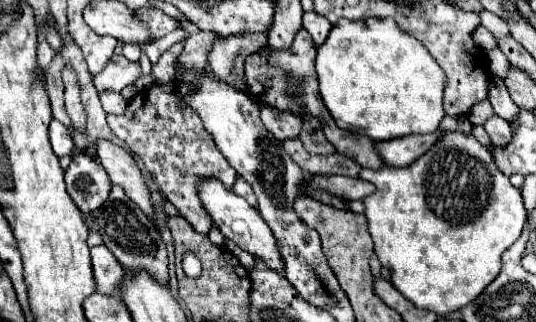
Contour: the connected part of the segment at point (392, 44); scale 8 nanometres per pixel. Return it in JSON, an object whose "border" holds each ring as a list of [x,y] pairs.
{"border":[[[340,19],[326,41],[318,47],[316,73],[320,81],[320,95],[334,117],[336,125],[346,131],[364,133],[374,141],[388,141],[406,135],[426,135],[434,133],[444,117],[442,97],[444,97],[444,71],[428,49],[408,33],[400,31],[396,21],[386,19]]]}

